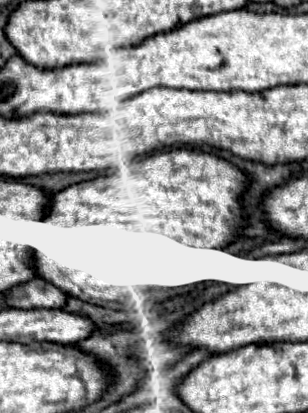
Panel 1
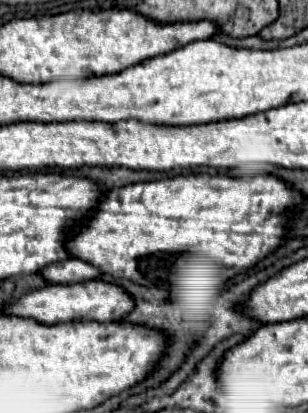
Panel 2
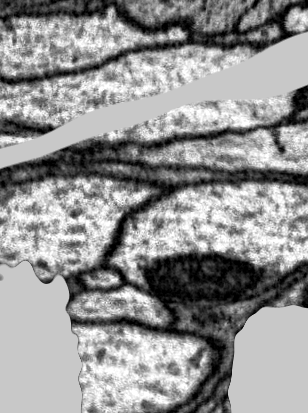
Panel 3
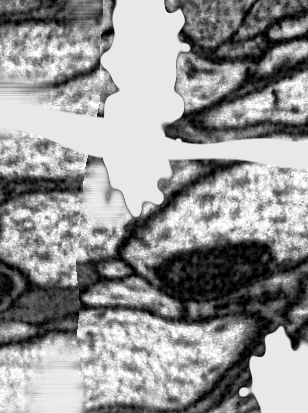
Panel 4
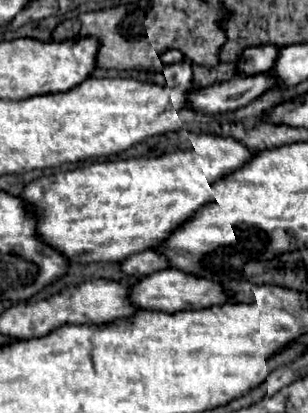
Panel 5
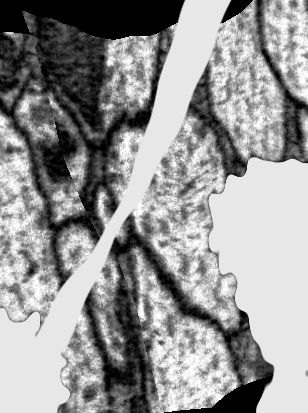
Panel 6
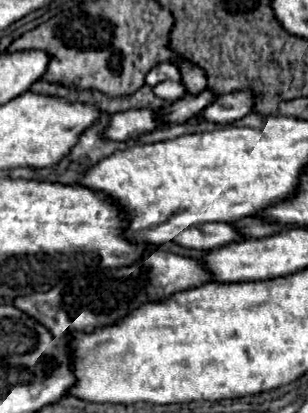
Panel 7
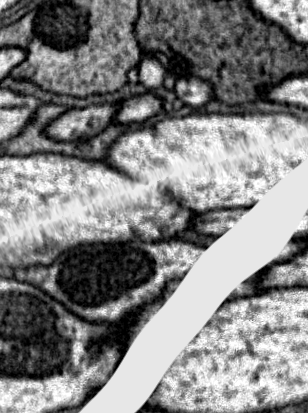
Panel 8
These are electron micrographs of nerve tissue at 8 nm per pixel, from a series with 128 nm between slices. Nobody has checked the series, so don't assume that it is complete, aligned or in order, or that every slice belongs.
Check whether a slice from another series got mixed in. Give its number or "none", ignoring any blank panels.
none

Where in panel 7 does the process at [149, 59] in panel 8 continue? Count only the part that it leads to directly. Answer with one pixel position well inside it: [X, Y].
[169, 90]

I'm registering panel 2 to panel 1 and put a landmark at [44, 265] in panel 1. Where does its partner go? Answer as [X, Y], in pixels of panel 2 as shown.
[47, 246]

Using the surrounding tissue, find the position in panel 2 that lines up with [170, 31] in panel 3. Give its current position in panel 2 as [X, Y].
[174, 40]

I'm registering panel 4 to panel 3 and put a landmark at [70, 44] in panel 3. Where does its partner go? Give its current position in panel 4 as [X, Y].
[78, 45]

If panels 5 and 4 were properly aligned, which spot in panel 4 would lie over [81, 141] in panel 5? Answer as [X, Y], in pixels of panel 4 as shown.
[76, 162]

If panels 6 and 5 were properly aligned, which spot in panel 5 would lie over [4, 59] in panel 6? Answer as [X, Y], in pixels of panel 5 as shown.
[0, 338]

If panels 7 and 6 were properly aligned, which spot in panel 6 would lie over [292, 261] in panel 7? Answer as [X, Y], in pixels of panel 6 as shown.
[121, 360]

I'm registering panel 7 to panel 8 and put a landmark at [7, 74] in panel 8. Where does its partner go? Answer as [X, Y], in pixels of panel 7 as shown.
[16, 86]

